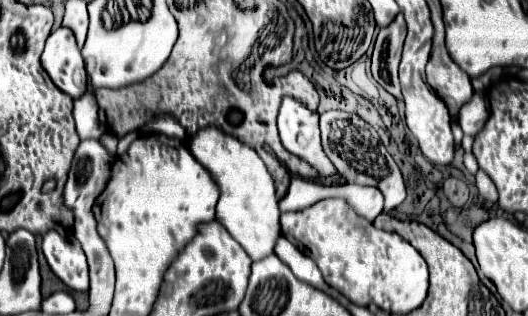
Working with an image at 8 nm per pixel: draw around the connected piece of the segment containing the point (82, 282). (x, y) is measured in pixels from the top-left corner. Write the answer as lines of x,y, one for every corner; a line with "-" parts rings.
49,231
43,237
41,249
53,273
71,289
87,291
89,275
87,275
87,259
77,239
61,237
57,231

